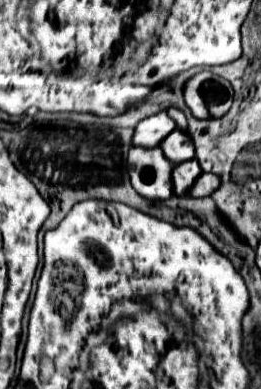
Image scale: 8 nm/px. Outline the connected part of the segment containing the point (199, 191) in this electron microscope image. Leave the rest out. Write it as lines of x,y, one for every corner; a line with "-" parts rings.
205,172
197,178
197,182
193,184
189,196
193,196
193,198
209,196
209,194
213,194
213,188
217,188
217,184
221,184
221,180
217,180
217,176
213,176
211,172

